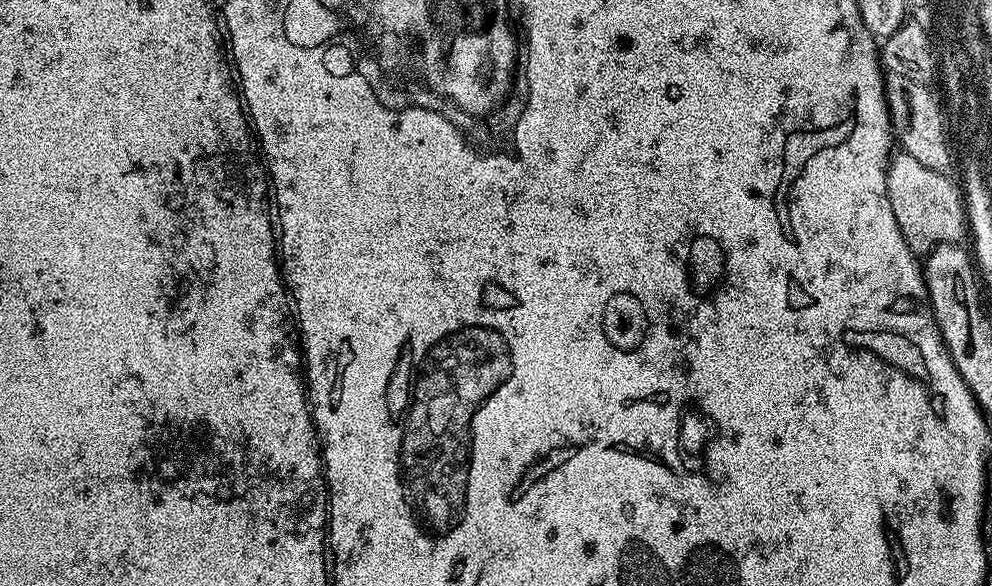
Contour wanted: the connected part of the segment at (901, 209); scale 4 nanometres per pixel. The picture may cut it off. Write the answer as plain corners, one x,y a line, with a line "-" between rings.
896,154
891,157
888,165
890,210
894,210
894,218
898,222
898,230
902,230
902,238
917,254
927,253
937,244
960,244
963,236
969,235
968,216
965,212
962,188
956,180
955,184
950,177
951,175
935,172
922,166
922,162
917,162
915,158
910,158
906,154

